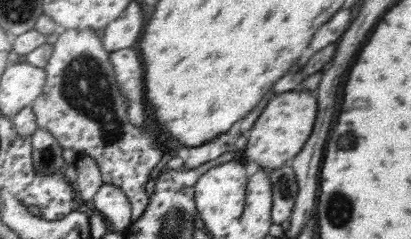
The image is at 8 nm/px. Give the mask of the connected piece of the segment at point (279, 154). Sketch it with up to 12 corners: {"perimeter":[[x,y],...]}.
{"perimeter":[[315,91],[275,94],[240,159],[266,172],[290,163],[312,135]]}

